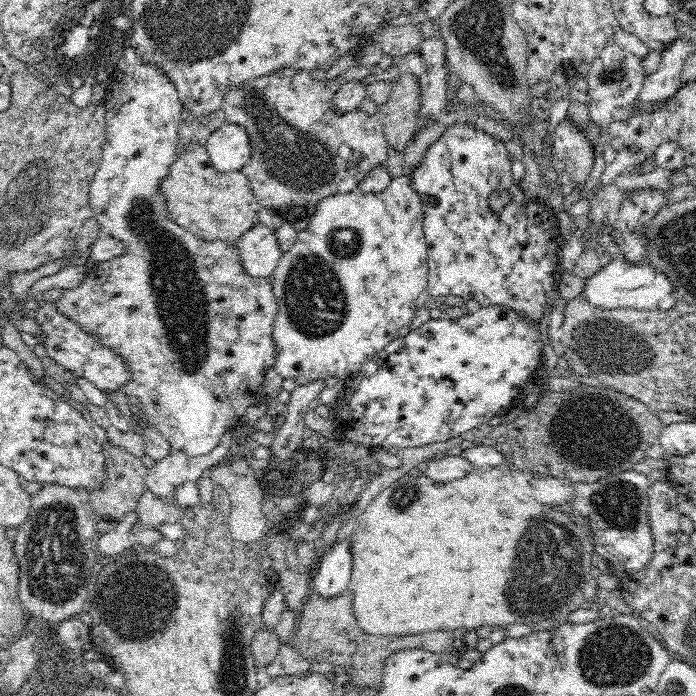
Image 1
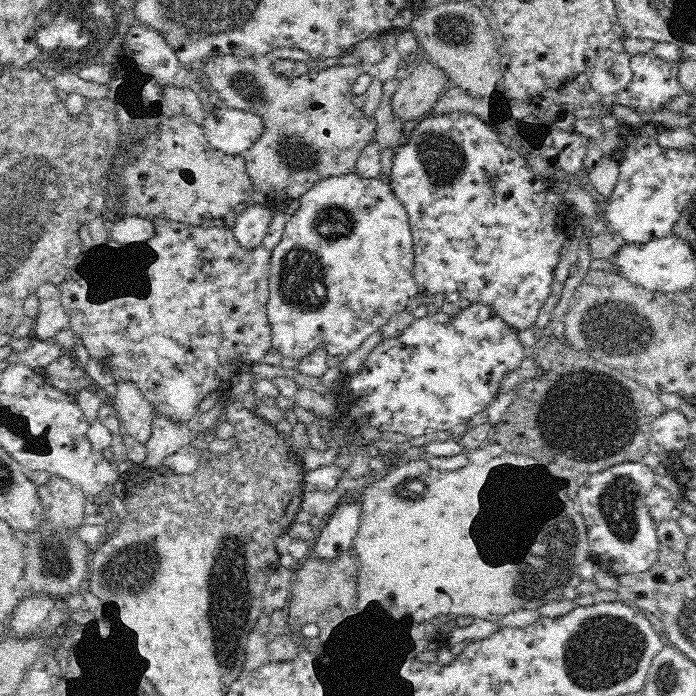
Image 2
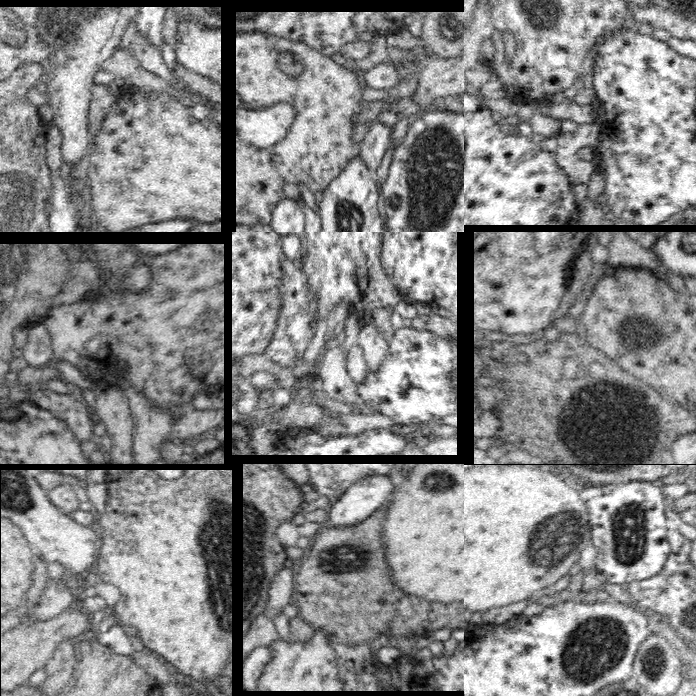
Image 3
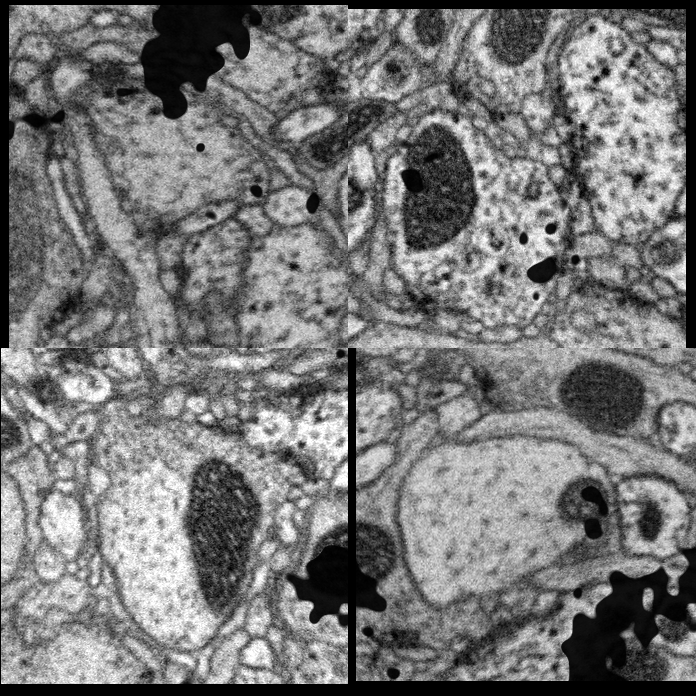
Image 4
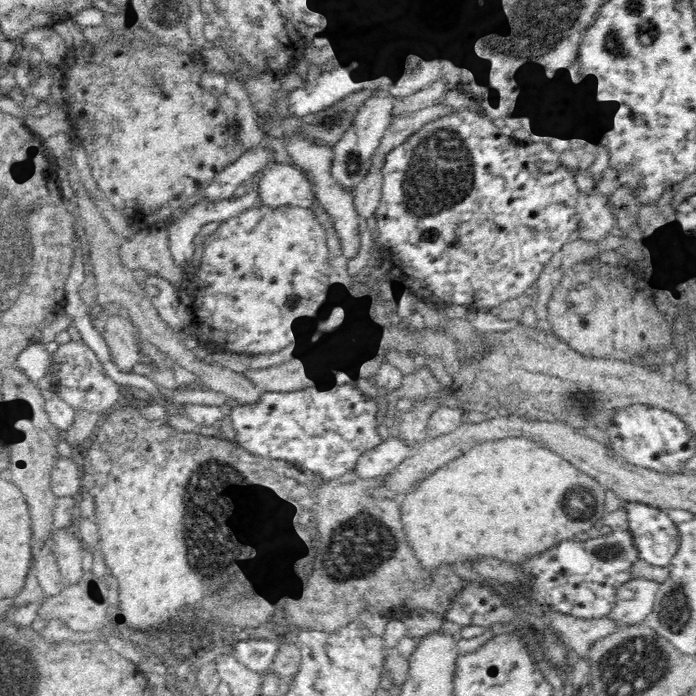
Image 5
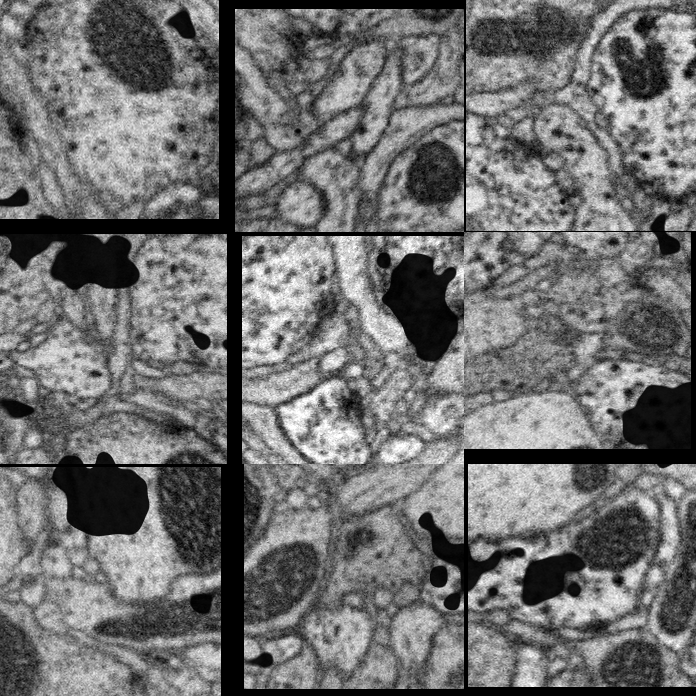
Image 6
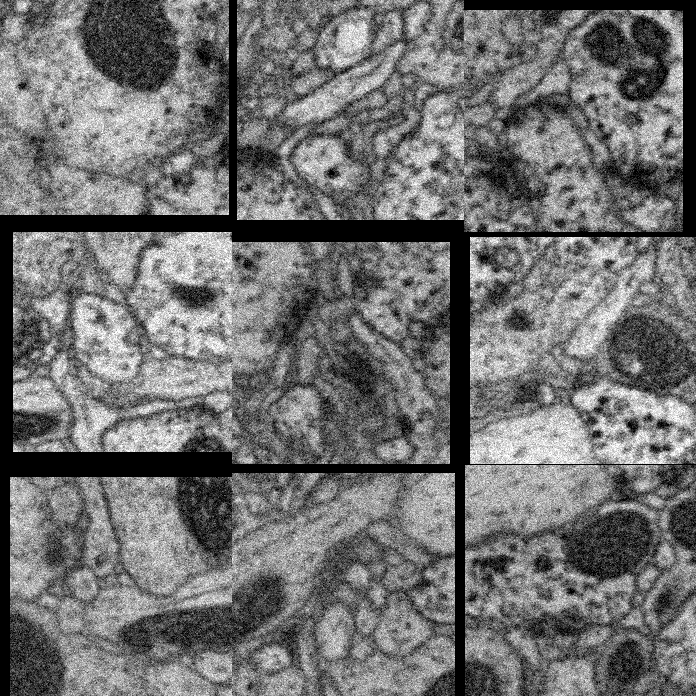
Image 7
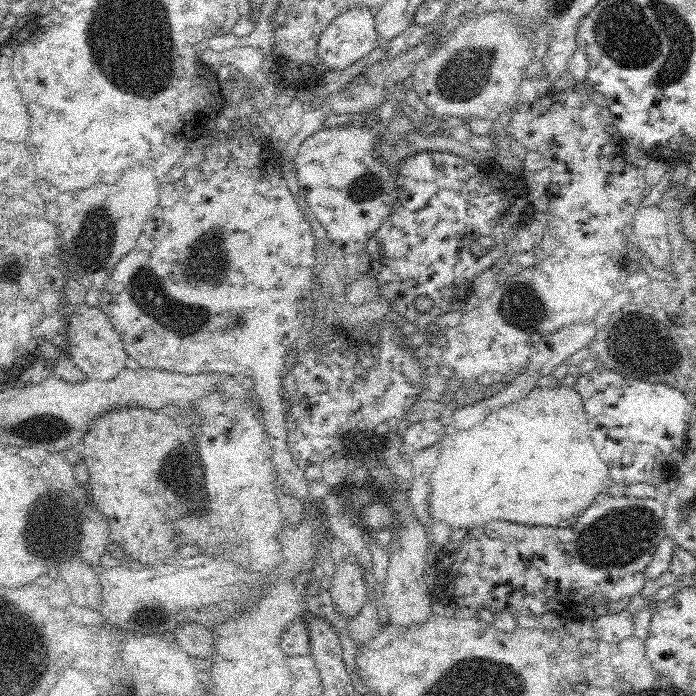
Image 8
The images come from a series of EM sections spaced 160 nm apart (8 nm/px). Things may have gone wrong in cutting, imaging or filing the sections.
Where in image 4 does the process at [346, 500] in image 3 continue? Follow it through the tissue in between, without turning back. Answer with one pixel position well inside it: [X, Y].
[371, 462]

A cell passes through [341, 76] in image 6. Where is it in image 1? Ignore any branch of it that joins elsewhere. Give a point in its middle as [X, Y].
[230, 148]

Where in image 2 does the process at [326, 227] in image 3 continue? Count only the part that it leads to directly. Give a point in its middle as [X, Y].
[345, 265]

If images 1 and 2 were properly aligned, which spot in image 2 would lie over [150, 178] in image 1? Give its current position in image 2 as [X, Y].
[152, 170]

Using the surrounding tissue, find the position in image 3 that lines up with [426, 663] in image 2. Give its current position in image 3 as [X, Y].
[430, 656]

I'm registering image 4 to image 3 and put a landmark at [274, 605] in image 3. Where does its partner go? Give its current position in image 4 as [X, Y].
[260, 612]

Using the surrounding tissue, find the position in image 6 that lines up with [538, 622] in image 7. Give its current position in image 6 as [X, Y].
[539, 614]

